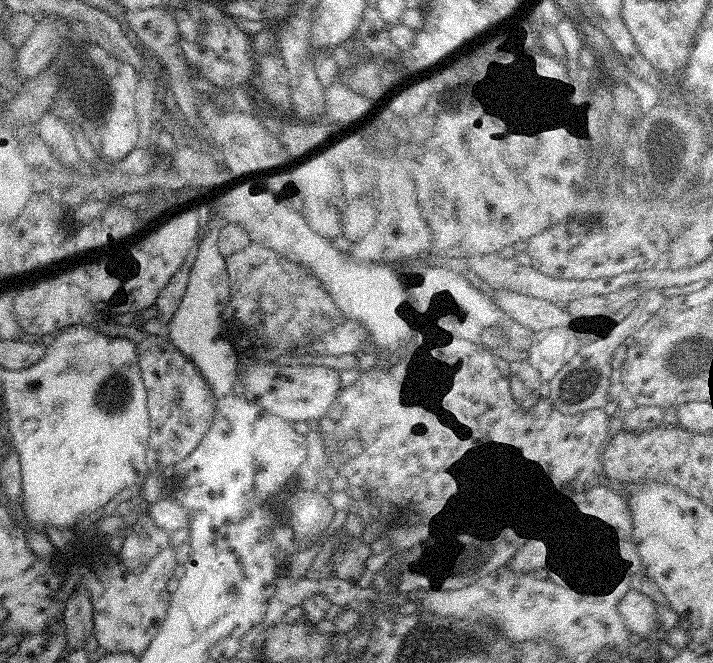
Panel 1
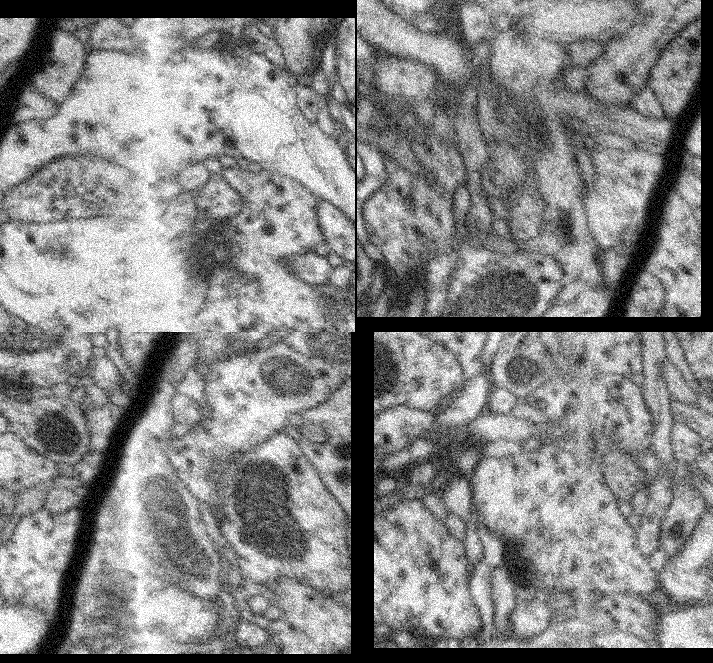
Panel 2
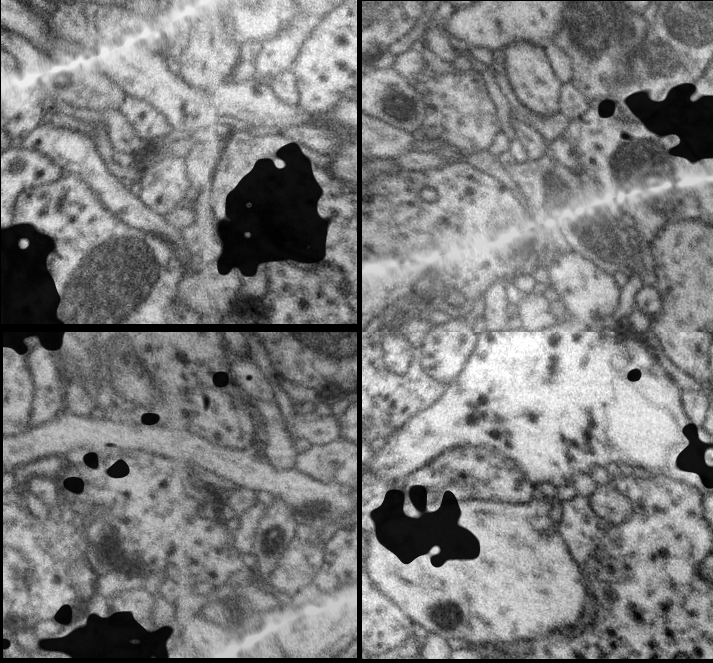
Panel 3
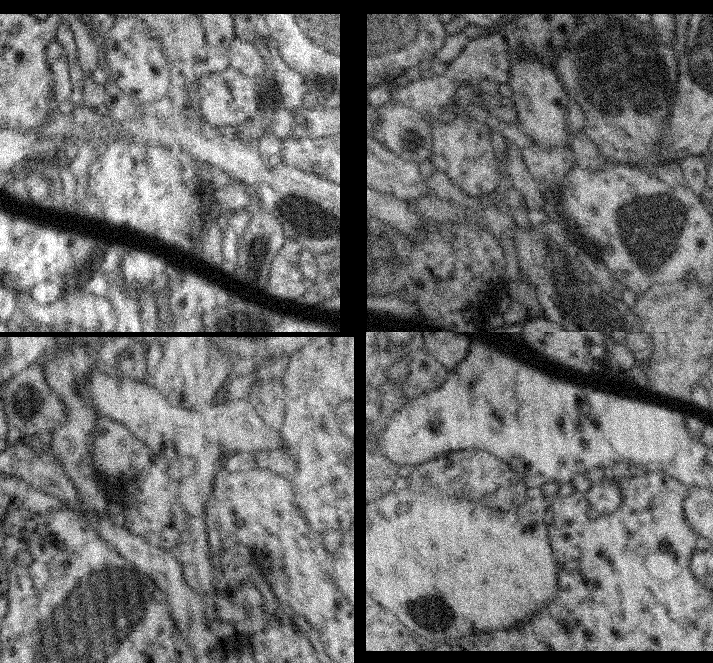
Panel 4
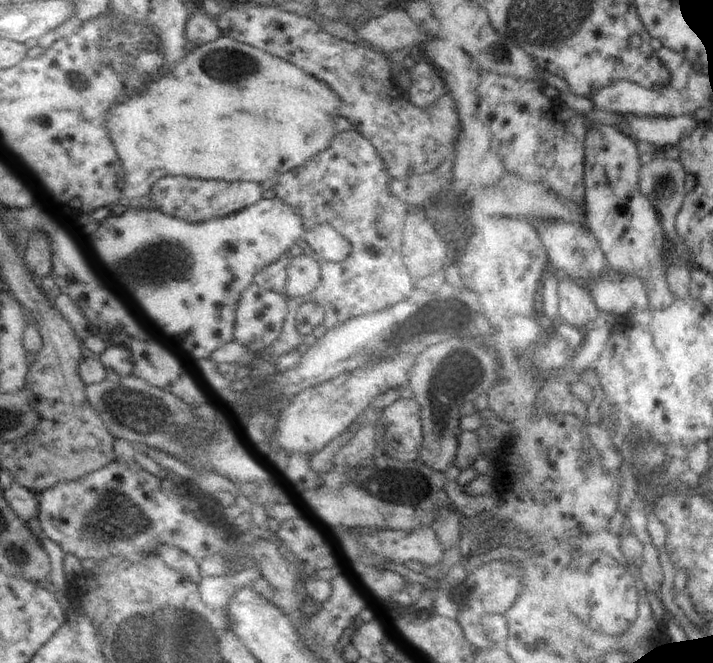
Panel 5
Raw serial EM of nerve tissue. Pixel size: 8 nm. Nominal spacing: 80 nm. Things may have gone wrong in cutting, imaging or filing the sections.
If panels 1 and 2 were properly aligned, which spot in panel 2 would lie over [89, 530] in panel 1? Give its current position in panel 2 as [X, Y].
[207, 254]

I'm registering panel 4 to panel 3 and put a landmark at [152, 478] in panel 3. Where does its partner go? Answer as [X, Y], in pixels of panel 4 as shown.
[147, 177]

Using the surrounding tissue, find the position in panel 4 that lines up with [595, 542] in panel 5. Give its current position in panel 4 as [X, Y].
[129, 113]

